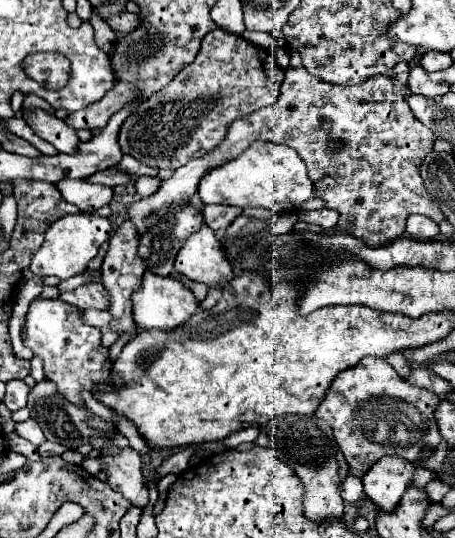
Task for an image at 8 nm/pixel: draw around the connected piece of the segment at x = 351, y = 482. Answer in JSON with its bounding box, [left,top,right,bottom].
[342,474,366,504]

